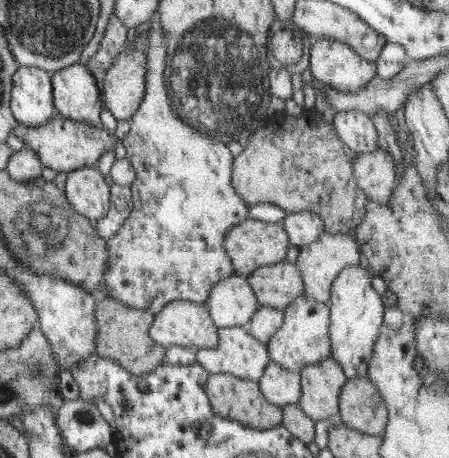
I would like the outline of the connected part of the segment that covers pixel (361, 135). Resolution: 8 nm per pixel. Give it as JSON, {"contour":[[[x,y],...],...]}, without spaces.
{"contour":[[[363,110],[337,112],[332,119],[343,142],[358,154],[379,150],[379,134],[371,117]]]}

